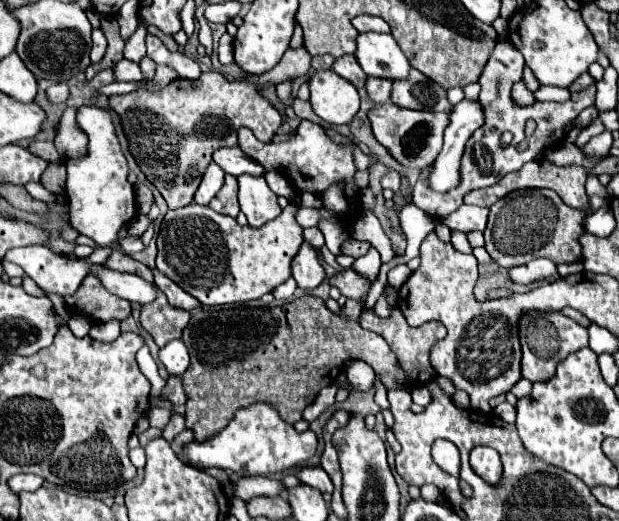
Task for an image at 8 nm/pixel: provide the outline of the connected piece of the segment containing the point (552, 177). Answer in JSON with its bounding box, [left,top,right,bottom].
[464,161,588,209]

